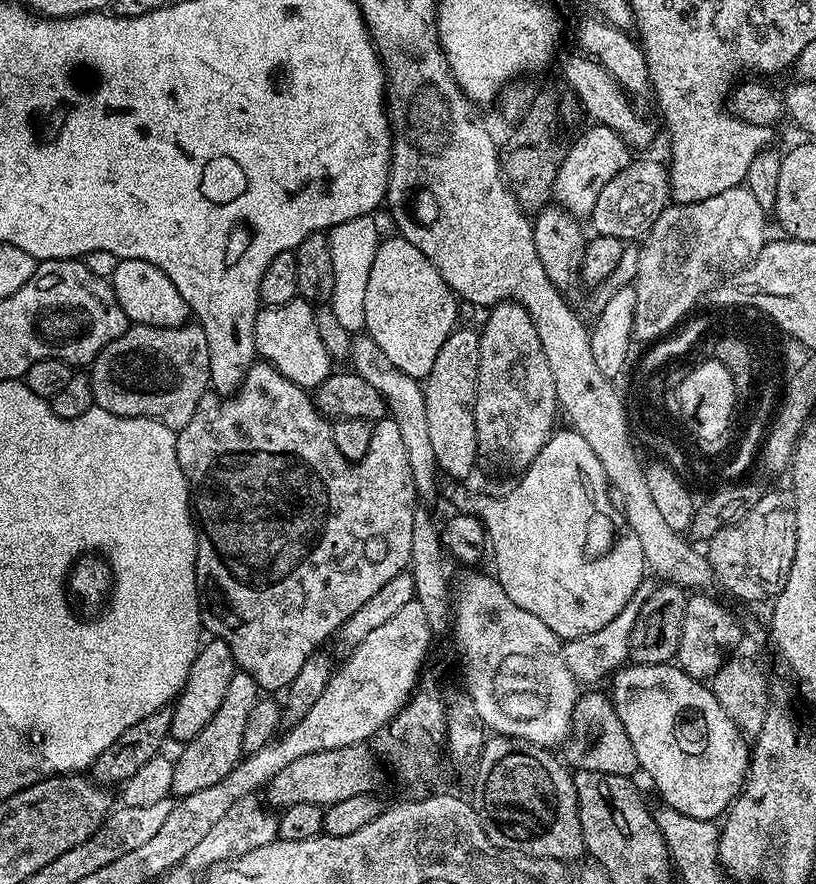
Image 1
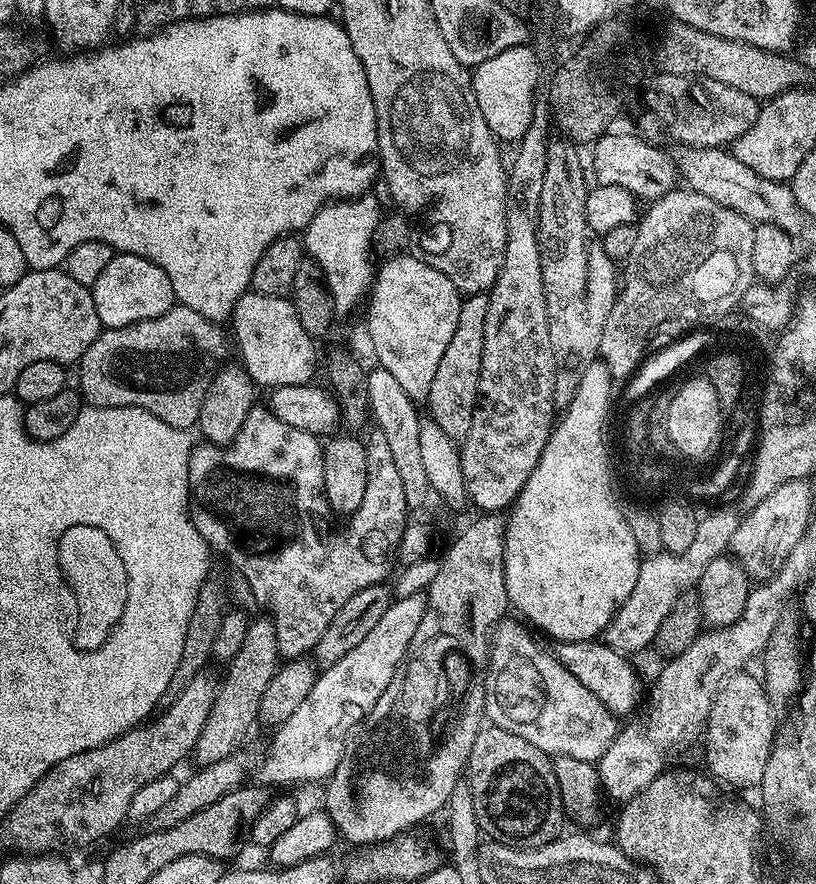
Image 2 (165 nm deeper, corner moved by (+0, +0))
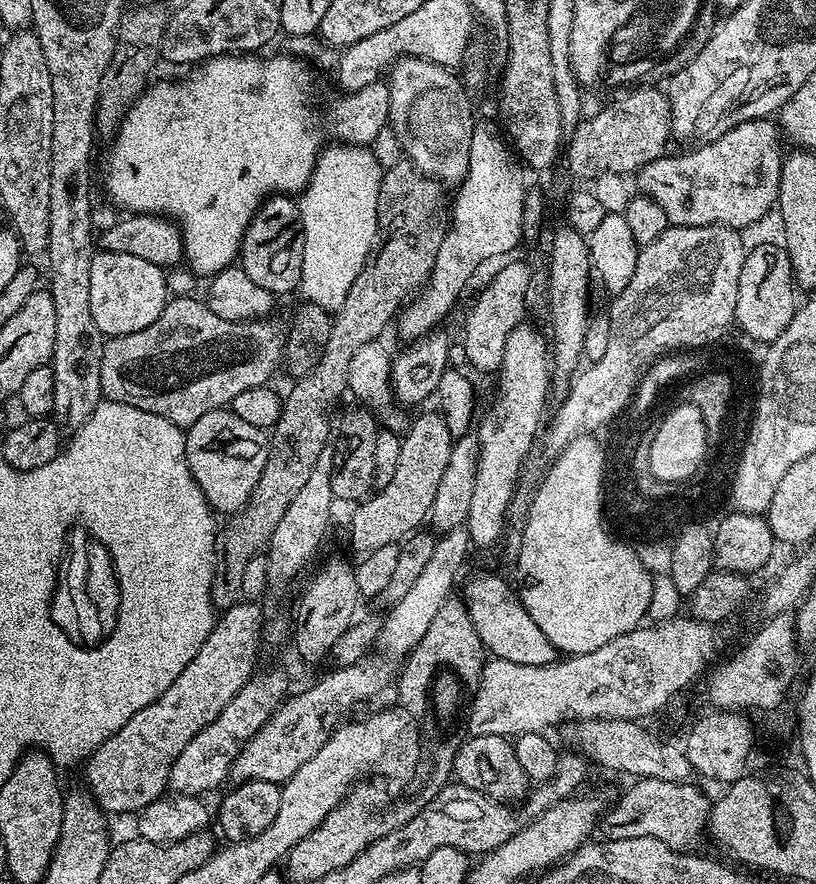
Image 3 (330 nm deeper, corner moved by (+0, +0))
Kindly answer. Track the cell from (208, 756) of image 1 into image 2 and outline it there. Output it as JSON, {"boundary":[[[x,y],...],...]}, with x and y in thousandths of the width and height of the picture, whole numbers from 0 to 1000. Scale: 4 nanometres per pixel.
{"boundary":[[[310,700],[301,713],[301,723],[292,731],[292,740],[278,748],[279,761],[275,765],[275,774],[266,777],[262,799],[257,799],[257,812],[252,812],[252,821],[248,821],[248,830],[243,830],[243,839],[238,847],[240,864],[249,867],[261,864],[272,857],[286,854],[289,846],[304,833],[304,827],[316,819],[321,784],[331,776],[331,767],[336,767],[339,756],[346,750],[343,727],[338,716],[338,707],[332,700]]]}

